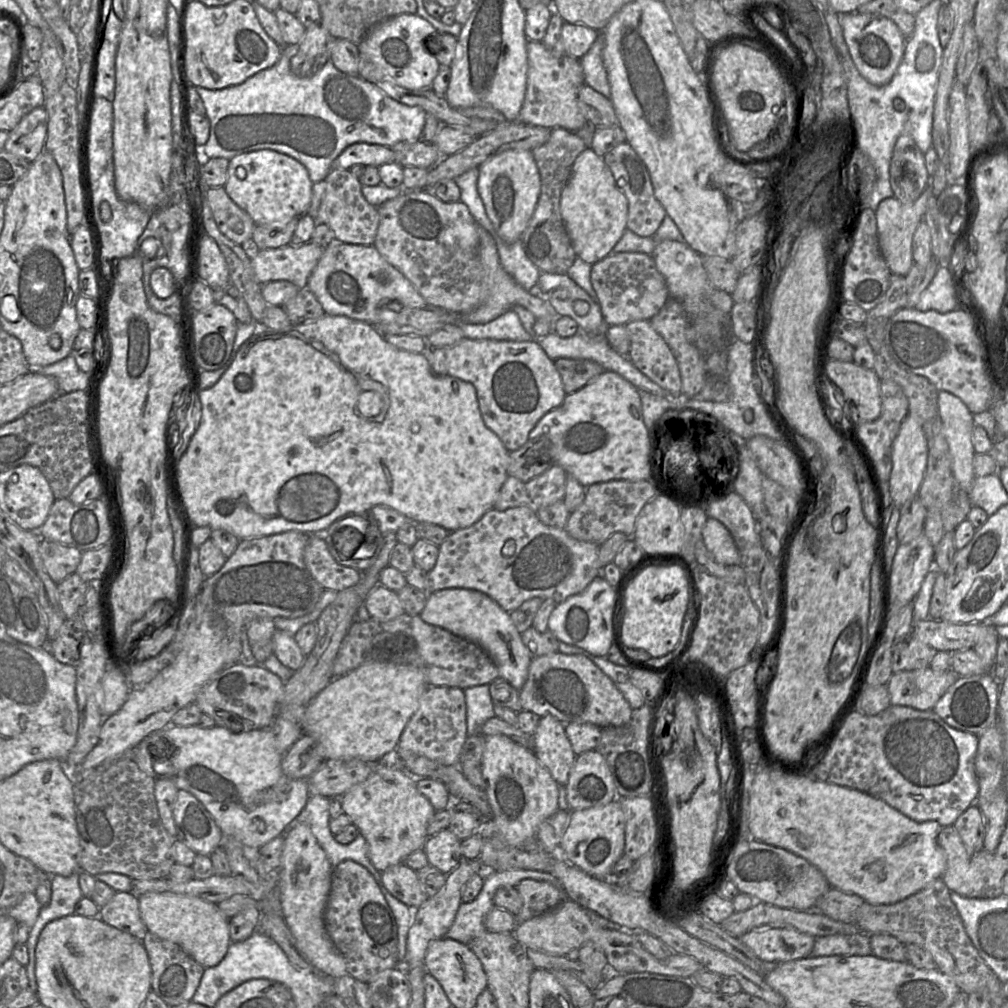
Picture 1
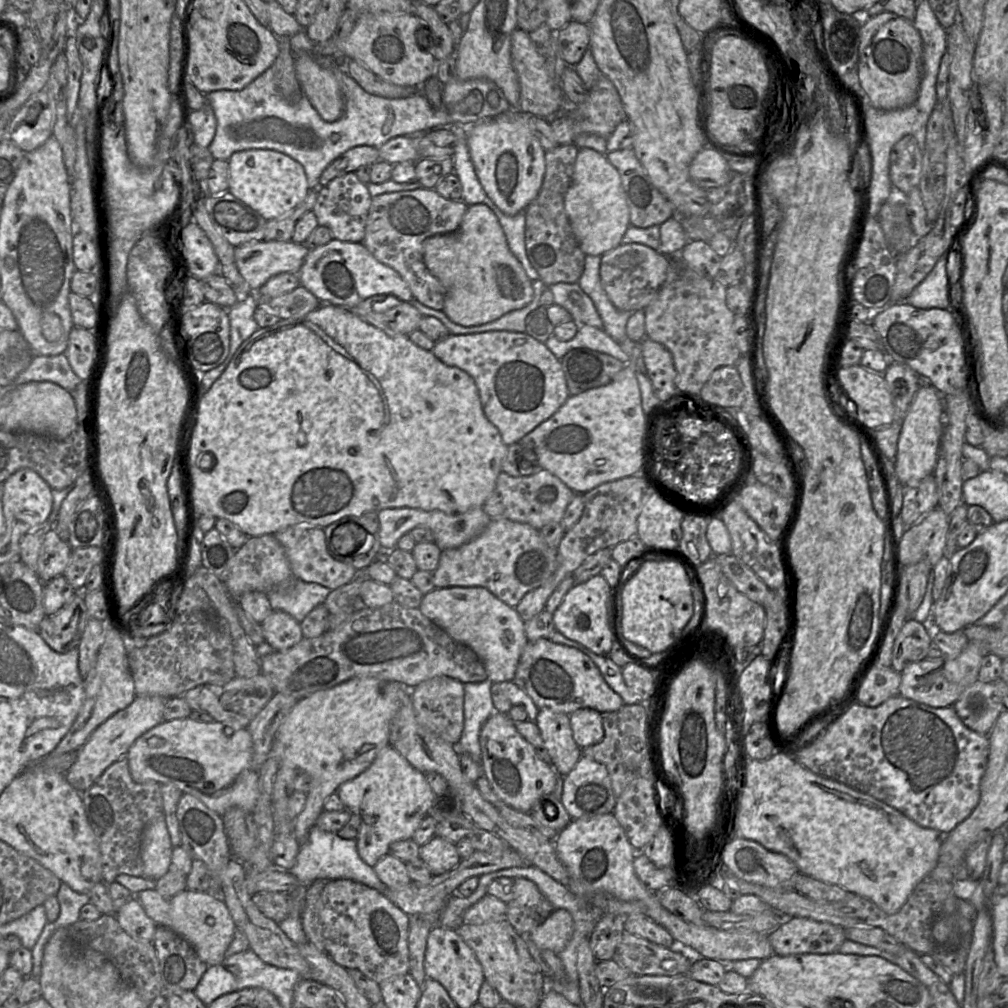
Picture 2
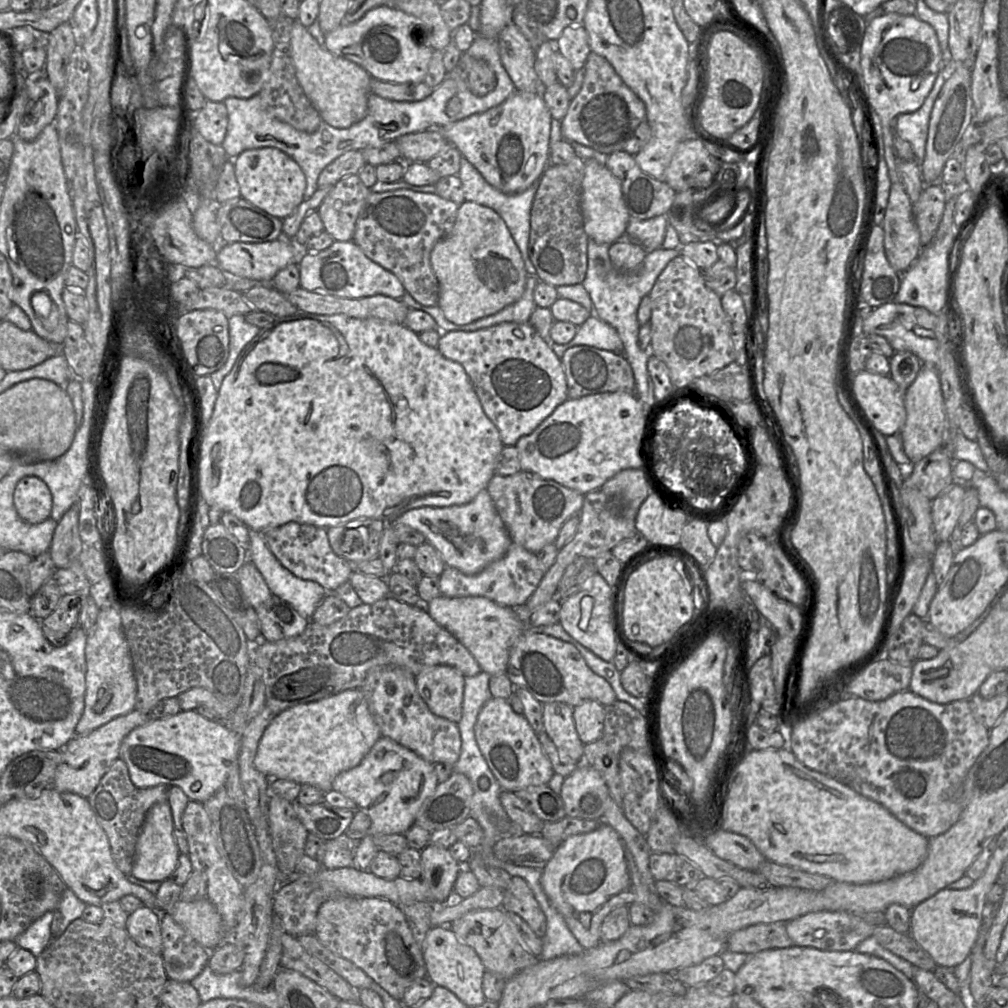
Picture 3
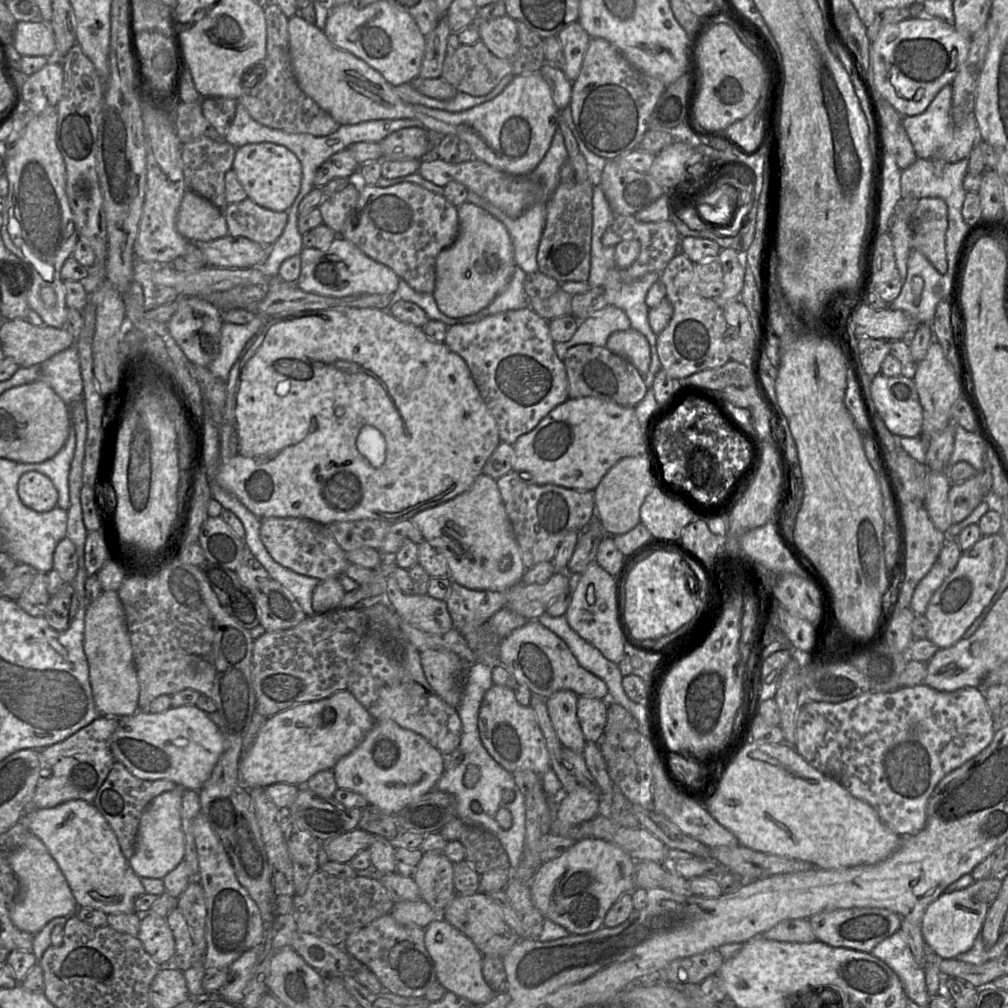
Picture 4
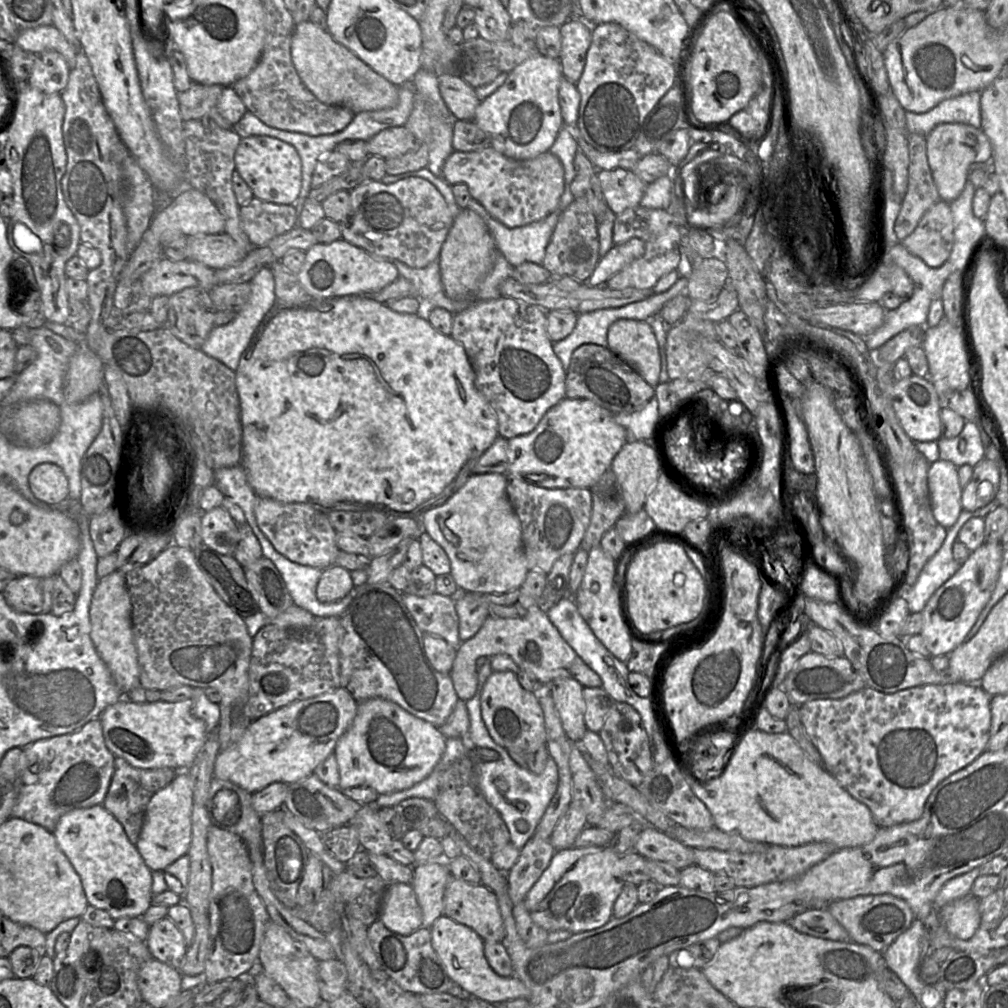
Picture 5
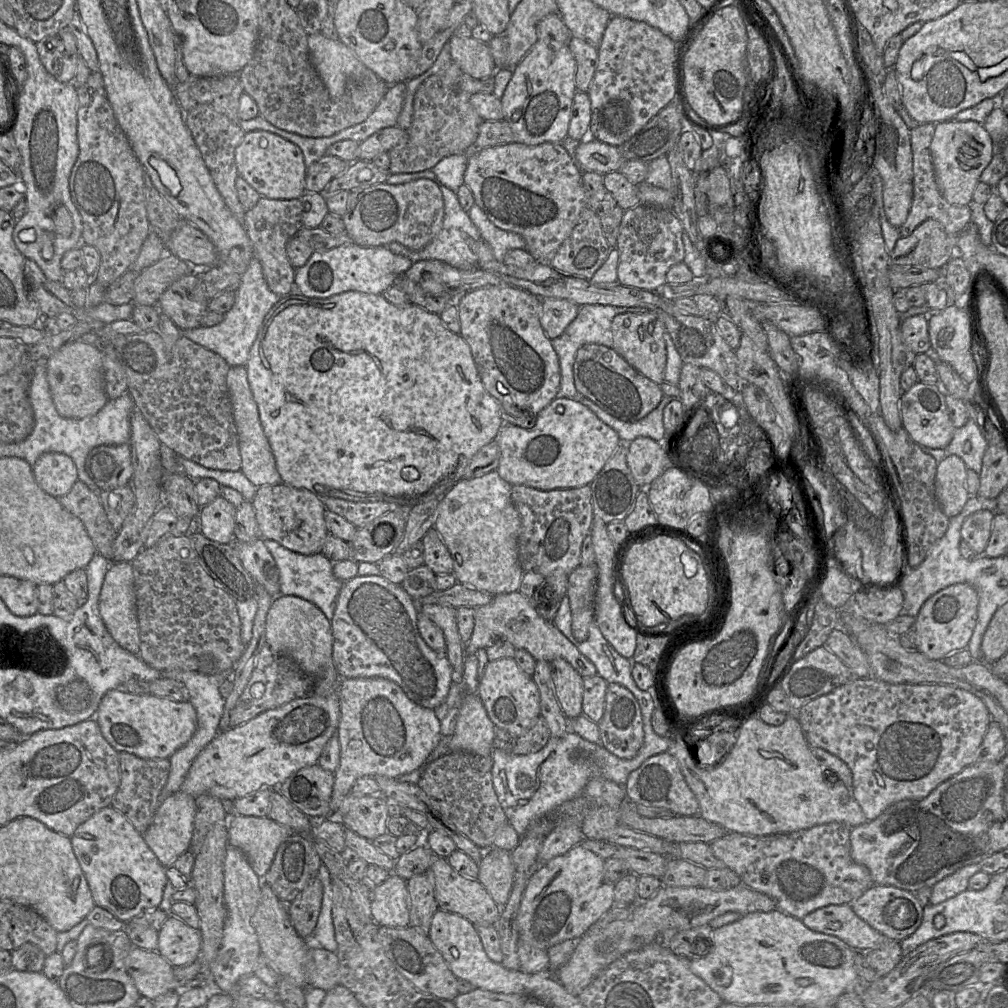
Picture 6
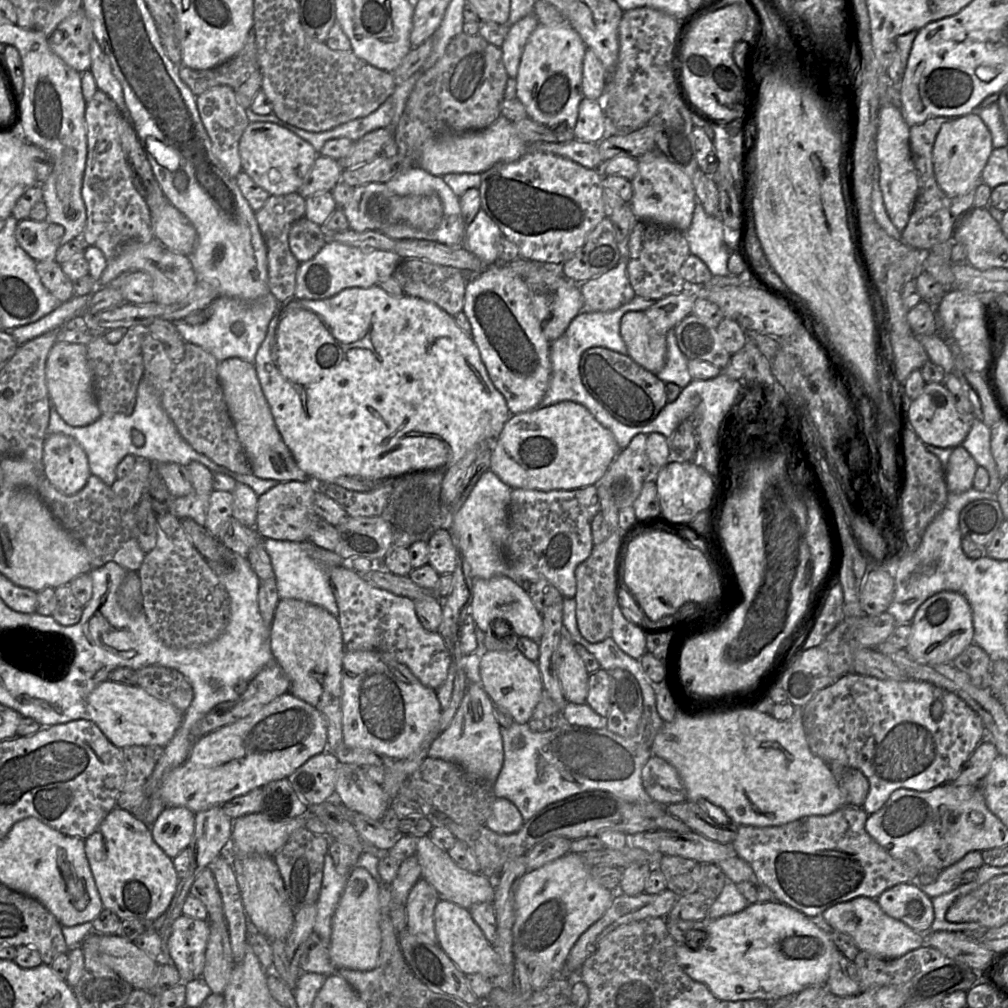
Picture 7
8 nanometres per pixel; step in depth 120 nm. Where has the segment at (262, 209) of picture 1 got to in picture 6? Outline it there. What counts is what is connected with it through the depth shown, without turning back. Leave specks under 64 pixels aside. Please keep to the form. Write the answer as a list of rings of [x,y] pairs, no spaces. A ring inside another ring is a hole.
[[[263,130],[245,133],[235,150],[235,163],[238,175],[262,197],[291,200],[301,198],[306,192],[307,168],[303,153],[297,145],[281,136]]]

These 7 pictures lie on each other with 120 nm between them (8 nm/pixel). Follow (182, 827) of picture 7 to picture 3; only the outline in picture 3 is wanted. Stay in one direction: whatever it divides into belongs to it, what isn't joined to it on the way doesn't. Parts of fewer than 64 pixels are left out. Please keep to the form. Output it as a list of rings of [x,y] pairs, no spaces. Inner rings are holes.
[[[167,801],[154,804],[147,812],[138,835],[132,875],[143,881],[162,882],[177,866],[180,851],[174,837],[173,816]]]

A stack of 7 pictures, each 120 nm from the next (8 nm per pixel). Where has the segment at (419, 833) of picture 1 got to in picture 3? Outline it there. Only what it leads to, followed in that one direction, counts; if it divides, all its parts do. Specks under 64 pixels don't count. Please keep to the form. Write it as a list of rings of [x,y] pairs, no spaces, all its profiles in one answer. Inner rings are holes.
[[[381,736],[363,760],[354,768],[341,772],[332,789],[354,801],[358,809],[371,818],[368,834],[354,848],[355,867],[369,870],[378,852],[373,837],[378,834],[404,834],[414,824],[423,802],[431,796],[439,782],[434,765],[394,740]]]

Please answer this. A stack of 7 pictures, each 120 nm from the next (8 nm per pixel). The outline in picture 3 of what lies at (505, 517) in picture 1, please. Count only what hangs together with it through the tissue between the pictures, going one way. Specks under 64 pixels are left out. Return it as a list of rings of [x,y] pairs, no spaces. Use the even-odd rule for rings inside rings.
[[[512,543],[502,558],[491,563],[475,575],[466,575],[458,569],[446,565],[443,573],[439,576],[439,588],[441,595],[449,598],[481,596],[506,607],[523,607],[537,589],[544,575],[545,571],[543,571],[536,553],[529,552],[523,547]]]

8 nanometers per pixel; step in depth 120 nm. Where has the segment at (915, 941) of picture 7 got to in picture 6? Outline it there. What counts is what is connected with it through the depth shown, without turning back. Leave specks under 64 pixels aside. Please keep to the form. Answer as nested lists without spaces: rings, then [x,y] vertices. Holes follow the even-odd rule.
[[[850,904],[825,906],[801,920],[810,930],[837,937],[857,951],[876,949],[887,941],[894,941],[888,940],[859,918]]]

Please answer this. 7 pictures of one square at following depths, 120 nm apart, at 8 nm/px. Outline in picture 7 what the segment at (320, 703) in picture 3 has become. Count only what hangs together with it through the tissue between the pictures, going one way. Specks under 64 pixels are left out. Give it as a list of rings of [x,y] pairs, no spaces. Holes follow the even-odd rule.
[[[288,692],[249,716],[197,739],[187,759],[164,777],[159,788],[160,797],[166,807],[185,807],[196,814],[215,806],[222,806],[233,798],[263,787],[269,782],[287,778],[308,759],[326,750],[325,718],[314,706]]]

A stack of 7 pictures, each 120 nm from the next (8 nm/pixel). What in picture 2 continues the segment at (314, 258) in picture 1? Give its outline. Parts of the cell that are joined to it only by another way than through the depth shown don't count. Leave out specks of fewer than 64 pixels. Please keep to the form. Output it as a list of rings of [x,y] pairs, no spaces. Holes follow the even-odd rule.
[[[292,240],[260,241],[235,248],[237,269],[251,291],[258,291],[271,277],[299,271],[310,250]]]

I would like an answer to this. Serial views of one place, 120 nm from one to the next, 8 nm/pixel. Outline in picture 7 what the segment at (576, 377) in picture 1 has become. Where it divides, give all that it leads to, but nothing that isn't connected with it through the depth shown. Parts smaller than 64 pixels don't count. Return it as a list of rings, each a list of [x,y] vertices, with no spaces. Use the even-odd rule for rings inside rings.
[[[603,347],[587,349],[581,356],[579,373],[588,392],[618,421],[628,426],[645,426],[668,403],[666,383],[633,361],[628,355]]]

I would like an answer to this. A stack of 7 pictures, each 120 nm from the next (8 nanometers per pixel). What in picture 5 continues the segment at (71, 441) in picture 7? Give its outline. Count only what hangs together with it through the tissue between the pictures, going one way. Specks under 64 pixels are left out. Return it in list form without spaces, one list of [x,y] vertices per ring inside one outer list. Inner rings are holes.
[[[38,464],[30,472],[28,482],[34,497],[48,506],[60,506],[68,498],[68,479],[55,464]]]

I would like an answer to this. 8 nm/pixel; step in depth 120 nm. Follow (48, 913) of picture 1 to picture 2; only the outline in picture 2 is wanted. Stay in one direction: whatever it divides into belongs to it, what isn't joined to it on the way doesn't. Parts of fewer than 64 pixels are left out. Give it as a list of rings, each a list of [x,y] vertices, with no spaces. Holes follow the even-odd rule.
[[[61,883],[59,891],[56,895],[60,905],[60,914],[56,921],[47,922],[37,943],[33,947],[33,969],[31,976],[38,979],[41,974],[42,959],[44,955],[44,947],[52,934],[60,928],[68,928],[81,919],[81,908],[90,903],[89,894],[74,891],[66,883]]]

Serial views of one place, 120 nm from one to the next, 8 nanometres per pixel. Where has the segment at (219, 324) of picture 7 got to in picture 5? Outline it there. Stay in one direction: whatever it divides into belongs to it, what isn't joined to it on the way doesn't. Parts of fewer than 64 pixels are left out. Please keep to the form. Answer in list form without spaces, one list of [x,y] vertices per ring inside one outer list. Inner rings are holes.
[[[269,267],[260,269],[249,283],[250,297],[243,309],[230,323],[219,327],[214,326],[200,347],[203,353],[217,359],[234,372],[238,368],[240,357],[249,344],[253,333],[276,304],[274,277]]]

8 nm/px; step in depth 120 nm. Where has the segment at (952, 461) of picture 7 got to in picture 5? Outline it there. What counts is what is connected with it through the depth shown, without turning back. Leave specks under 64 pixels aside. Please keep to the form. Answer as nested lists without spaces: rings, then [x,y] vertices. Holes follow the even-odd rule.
[[[941,459],[932,463],[928,471],[928,488],[935,519],[946,529],[951,528],[963,510],[958,466]]]

